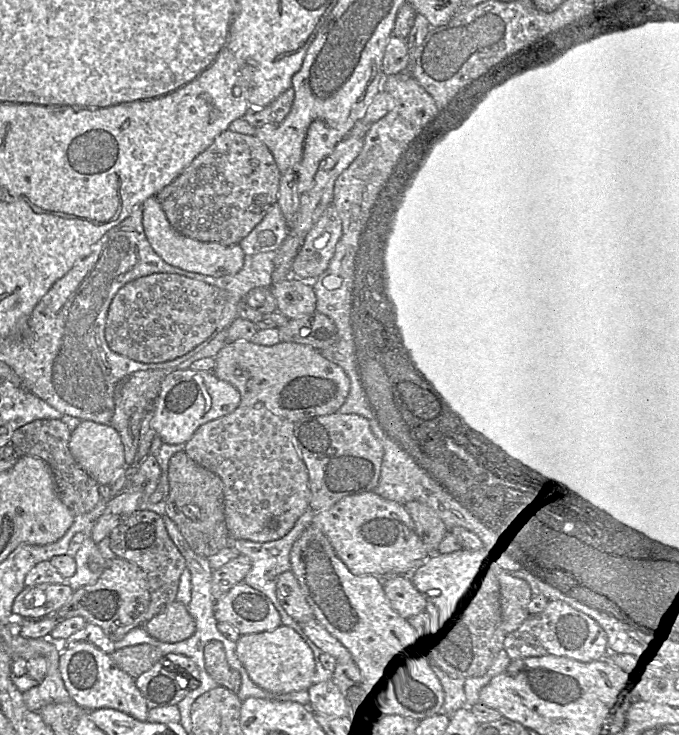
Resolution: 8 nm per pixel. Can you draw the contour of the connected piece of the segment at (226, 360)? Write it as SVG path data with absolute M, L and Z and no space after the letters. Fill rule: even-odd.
M235 341L228 342L215 356L216 370L215 376L220 380L230 383L240 393L240 406L241 407L265 407L275 415L286 419L292 423L296 423L305 418L316 416L325 416L336 413L345 402L349 393L349 379L342 368L324 358L319 351L309 345L293 343L293 342L279 342L273 346L261 346L250 341Z

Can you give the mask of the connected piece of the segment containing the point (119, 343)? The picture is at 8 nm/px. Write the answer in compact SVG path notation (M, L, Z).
M154 273L121 287L113 298L105 339L116 353L141 363L173 360L193 350L216 331L229 293L175 273Z

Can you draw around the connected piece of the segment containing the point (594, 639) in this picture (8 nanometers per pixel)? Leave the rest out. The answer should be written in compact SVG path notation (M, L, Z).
M553 600L542 612L529 614L517 629L507 633L503 649L511 661L554 655L579 662L593 662L606 658L608 642L605 632L595 620L562 601Z

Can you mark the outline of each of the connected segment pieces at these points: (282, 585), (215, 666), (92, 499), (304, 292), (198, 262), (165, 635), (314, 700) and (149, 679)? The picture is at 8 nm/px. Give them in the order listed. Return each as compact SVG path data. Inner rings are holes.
M291 571L281 573L276 578L276 595L283 610L298 623L314 618L300 585Z
M212 640L204 647L205 670L211 678L234 693L237 693L241 685L239 672L228 664L224 645L218 640Z
M61 419L35 420L15 430L8 444L12 445L17 457L38 457L50 466L60 500L77 517L92 511L102 498L99 484L80 466L70 451L71 433Z
M292 278L270 286L277 311L288 319L299 318L316 311L316 295L306 279Z
M151 196L142 203L142 216L143 229L149 244L167 264L214 277L236 274L242 269L245 254L239 244L222 245L217 242L201 242L181 235L172 228L155 196Z
M177 601L168 604L144 626L150 636L165 643L184 641L196 631L195 621L187 607Z
M332 680L314 683L307 692L313 712L328 717L347 716L345 700Z
M163 657L154 664L151 669L135 679L136 686L146 699L150 709L177 705L191 691L188 689L190 687L190 681L188 678L182 675L182 671L177 671L175 669L184 670L178 669L177 666L173 665L169 660L166 660Z

